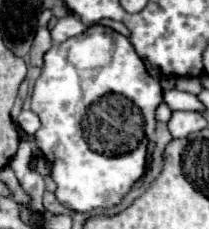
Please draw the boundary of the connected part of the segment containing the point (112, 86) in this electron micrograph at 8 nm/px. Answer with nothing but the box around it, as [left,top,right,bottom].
[32,25,164,212]

